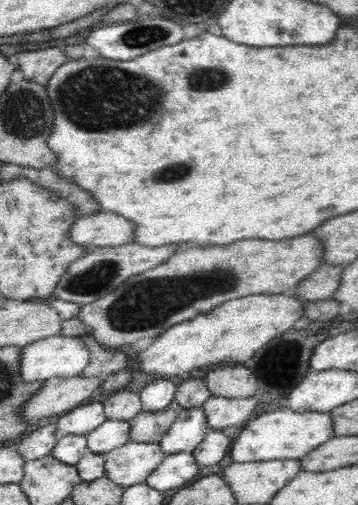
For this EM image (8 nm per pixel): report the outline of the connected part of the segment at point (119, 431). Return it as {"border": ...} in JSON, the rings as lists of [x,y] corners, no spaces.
{"border":[[[127,420],[103,421],[86,434],[90,453],[107,453],[130,442],[130,424]]]}

